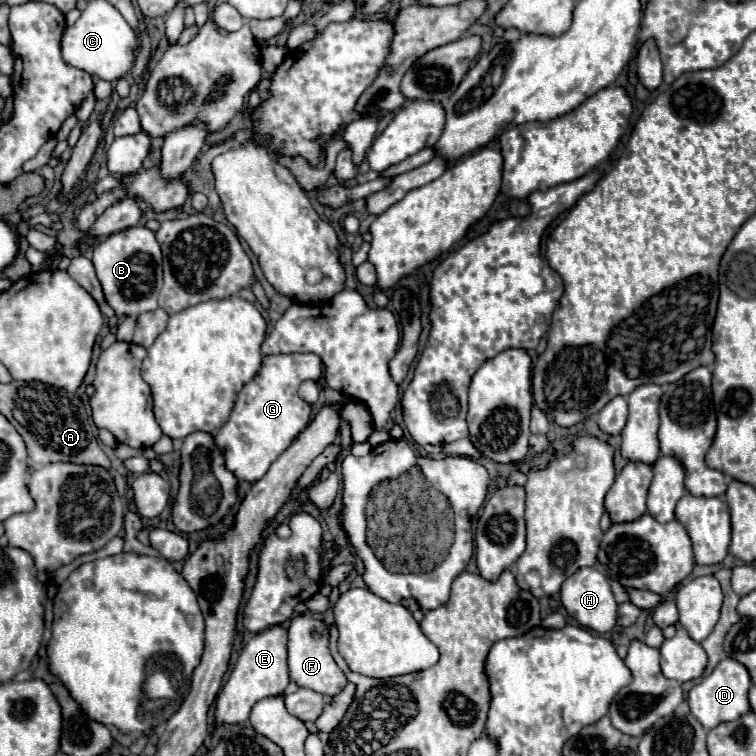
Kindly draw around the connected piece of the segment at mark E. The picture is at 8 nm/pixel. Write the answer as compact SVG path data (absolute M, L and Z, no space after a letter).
M276 625L266 631L256 633L242 649L230 673L230 679L226 681L226 685L222 687L216 699L214 721L218 725L234 725L234 723L248 721L252 707L260 699L282 697L288 683L290 683L290 677L288 677L288 665L286 665L286 629Z

